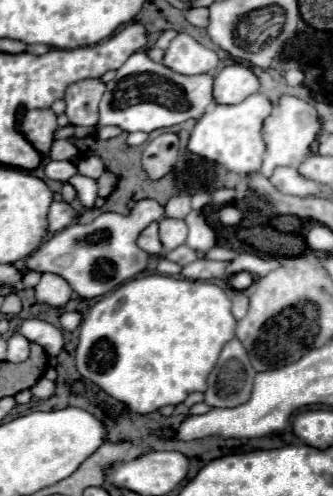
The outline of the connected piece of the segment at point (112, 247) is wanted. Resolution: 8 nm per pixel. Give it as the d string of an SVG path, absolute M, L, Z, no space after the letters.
M153 199L137 201L129 215L101 213L93 223L73 223L45 241L29 259L27 267L41 273L57 273L69 281L73 291L85 299L101 297L113 291L123 281L141 273L149 261L149 255L137 247L137 235L151 223L163 217L163 205Z

